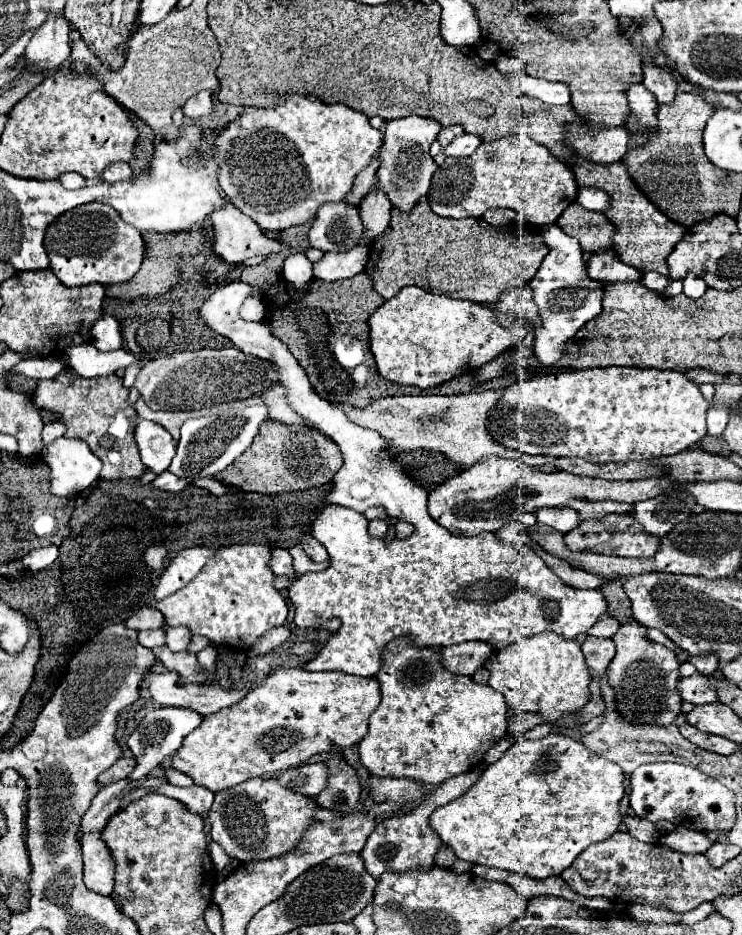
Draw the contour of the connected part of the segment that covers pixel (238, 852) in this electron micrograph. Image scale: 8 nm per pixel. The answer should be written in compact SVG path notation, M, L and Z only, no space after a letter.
M257 777L253 781L243 781L233 789L215 793L207 821L211 825L213 841L219 843L227 855L239 863L249 863L289 853L299 843L305 827L315 821L313 815L317 807L319 805L311 797L283 787L275 777Z

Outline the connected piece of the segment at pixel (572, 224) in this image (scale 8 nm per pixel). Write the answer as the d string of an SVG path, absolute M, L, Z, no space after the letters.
M575 201L561 213L557 225L563 229L565 235L575 237L587 255L597 253L599 249L613 247L611 237L615 233L615 227L609 223L609 219L599 211L581 207Z

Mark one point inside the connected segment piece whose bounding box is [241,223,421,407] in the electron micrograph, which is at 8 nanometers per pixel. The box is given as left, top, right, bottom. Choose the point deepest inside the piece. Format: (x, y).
(324, 325)

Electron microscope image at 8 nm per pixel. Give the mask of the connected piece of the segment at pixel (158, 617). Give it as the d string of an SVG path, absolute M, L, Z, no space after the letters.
M141 607L141 609L133 611L127 617L125 627L135 629L135 631L141 631L141 629L159 629L159 627L165 627L165 619L163 619L163 615L157 609L153 609L153 607Z

